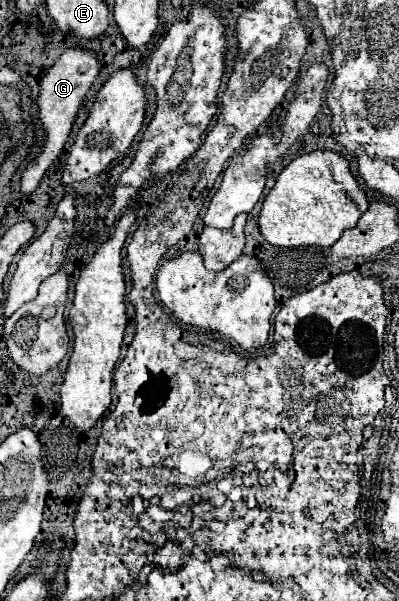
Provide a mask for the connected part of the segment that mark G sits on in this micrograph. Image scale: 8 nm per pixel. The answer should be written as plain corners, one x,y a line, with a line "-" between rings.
72,46
72,48
64,50
64,54
56,60
56,64
50,68
50,72
42,78
42,82
40,82
42,90
40,90
40,98
38,98
38,106
40,106
38,118
44,124
48,140
46,140
44,152
22,174
22,180
20,180
20,194
22,196
32,194
38,188
38,182
42,180
44,172
62,154
64,144
66,144
66,140
72,132
76,114
80,110
80,104
82,104
84,96
88,94
90,86
94,84
94,80
98,78
100,68
102,68
102,64
100,64
100,60
96,58
96,54
92,50
86,50
82,46

